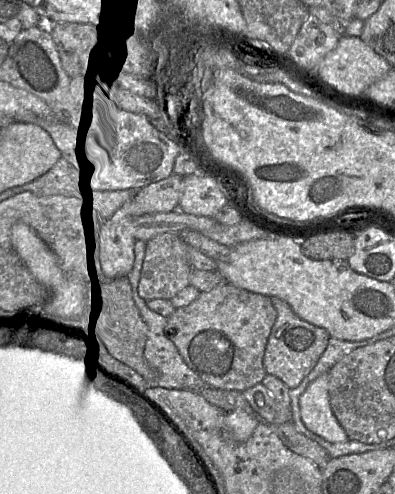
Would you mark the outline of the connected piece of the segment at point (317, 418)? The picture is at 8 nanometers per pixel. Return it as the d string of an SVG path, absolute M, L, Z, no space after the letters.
M328 372L313 380L301 394L299 407L305 426L329 442L349 440L345 430L335 417L329 400Z

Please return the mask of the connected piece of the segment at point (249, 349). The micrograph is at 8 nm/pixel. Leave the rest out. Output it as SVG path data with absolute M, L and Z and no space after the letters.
M230 283L199 292L190 304L176 308L166 318L165 336L176 346L188 367L206 384L218 390L244 390L259 384L266 376L263 356L276 310L270 297L238 288Z

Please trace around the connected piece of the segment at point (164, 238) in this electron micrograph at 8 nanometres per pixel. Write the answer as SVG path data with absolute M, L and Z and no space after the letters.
M162 233L145 242L145 256L138 281L138 294L144 300L170 300L189 284L191 266L185 258L185 243L178 234Z

